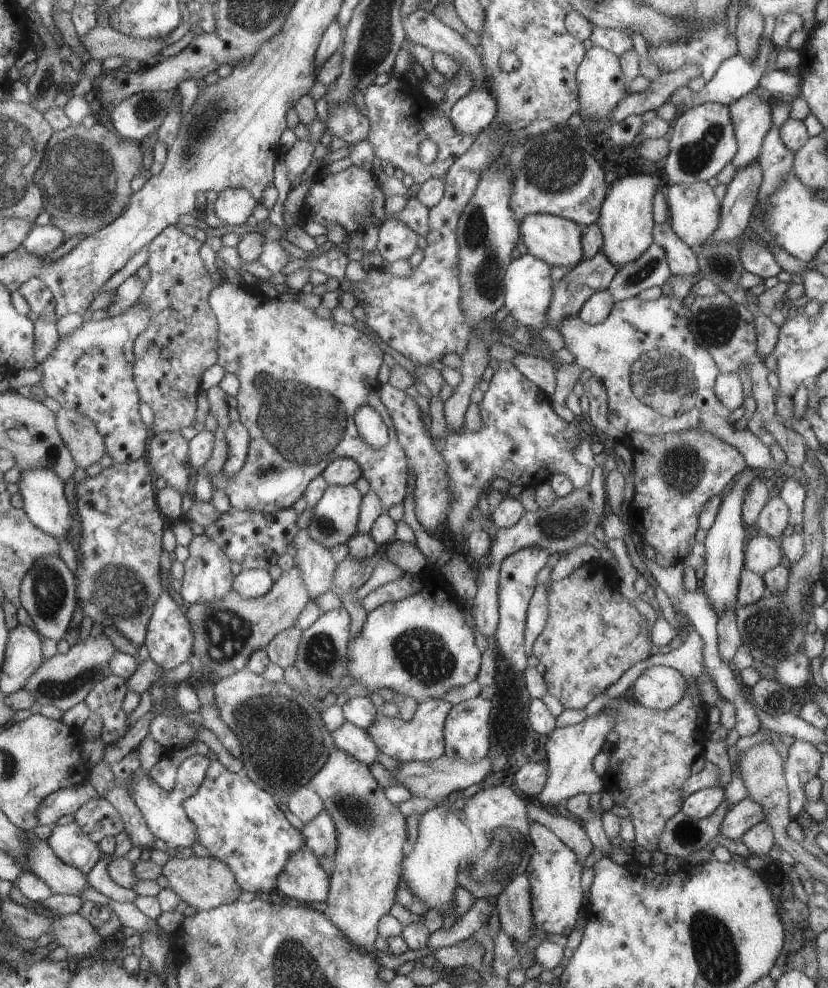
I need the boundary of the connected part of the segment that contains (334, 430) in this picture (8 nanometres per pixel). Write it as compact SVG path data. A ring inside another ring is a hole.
M229 280L213 287L208 303L218 330L216 363L225 373L235 374L239 380L239 390L234 396L236 410L249 438L241 470L231 478L225 478L219 471L208 480L212 488L223 490L231 508L259 515L289 508L303 496L309 480L321 474L329 462L339 457L352 458L360 466L369 489L381 502L383 513L391 506L402 504L407 490L407 463L397 442L393 421L379 400L380 383L376 376L383 364L383 352L372 338L353 326L333 322L331 317L318 318L313 309L297 302L296 296L293 301L283 301L278 297L257 301L253 288L237 286ZM363 405L373 408L388 428L387 444L379 450L373 450L357 432L353 416Z

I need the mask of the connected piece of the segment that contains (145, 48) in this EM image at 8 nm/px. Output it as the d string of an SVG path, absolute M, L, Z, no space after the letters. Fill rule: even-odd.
M108 25L91 28L85 36L78 36L81 46L91 59L103 60L107 57L121 57L124 60L137 60L144 67L149 58L155 57L162 48L161 39L131 38Z

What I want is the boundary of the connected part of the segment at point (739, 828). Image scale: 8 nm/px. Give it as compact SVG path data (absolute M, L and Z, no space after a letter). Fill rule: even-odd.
M746 797L736 804L730 805L727 814L721 821L720 833L729 840L739 840L751 826L763 821L765 821L763 808Z

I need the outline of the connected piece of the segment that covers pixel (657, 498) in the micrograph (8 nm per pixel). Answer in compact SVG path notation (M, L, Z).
M684 430L669 434L631 433L626 446L632 458L633 497L626 519L640 537L641 544L651 546L655 564L661 568L683 561L693 548L697 516L703 504L725 488L735 474L746 467L736 448L717 436L701 430Z

